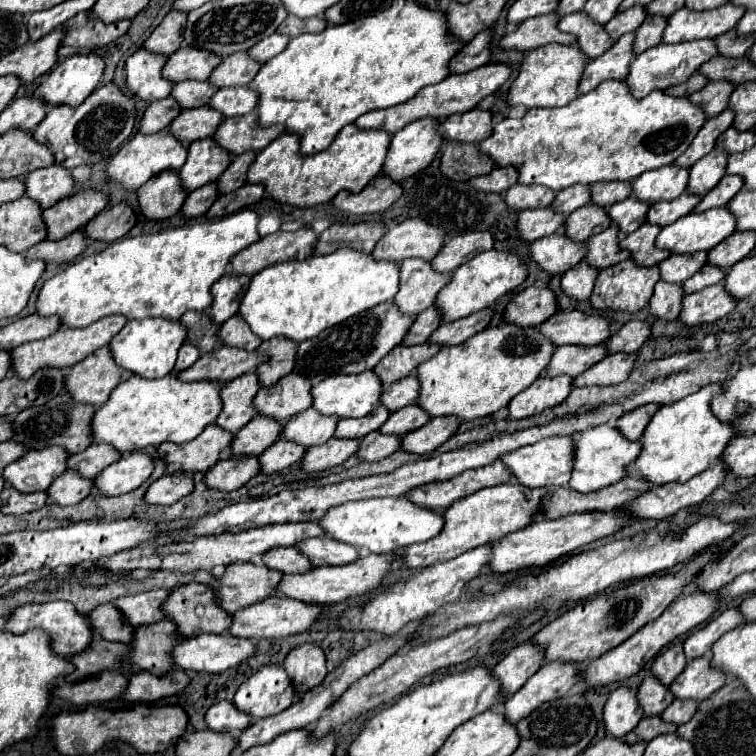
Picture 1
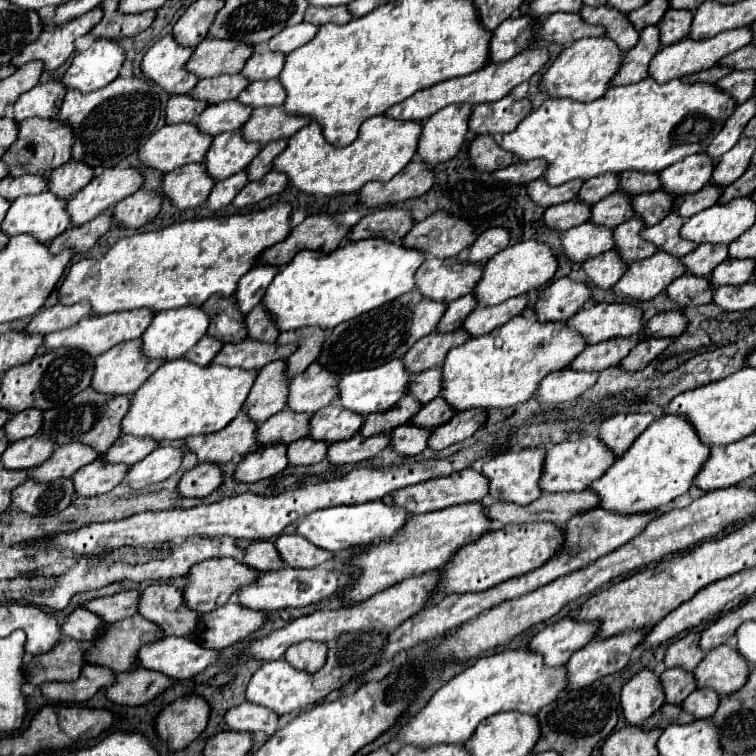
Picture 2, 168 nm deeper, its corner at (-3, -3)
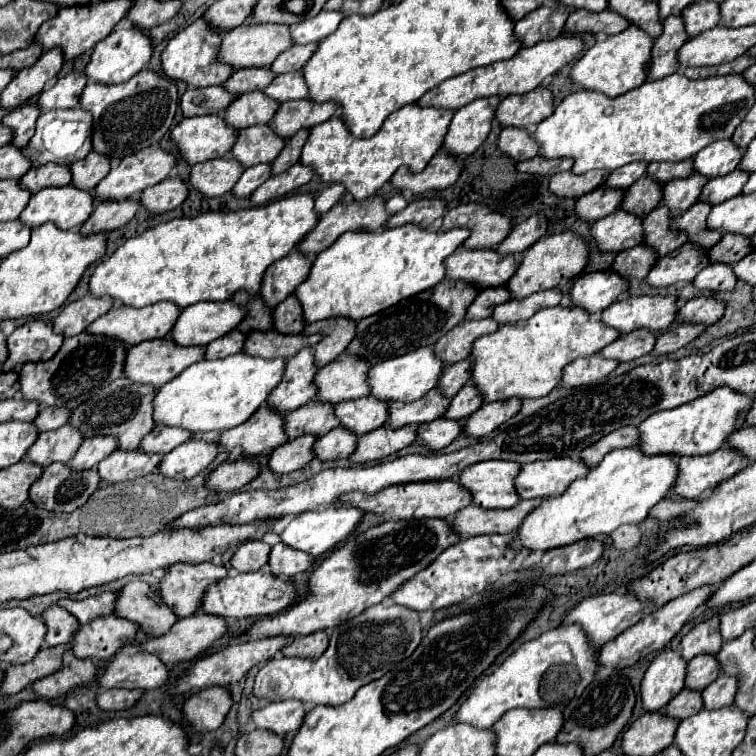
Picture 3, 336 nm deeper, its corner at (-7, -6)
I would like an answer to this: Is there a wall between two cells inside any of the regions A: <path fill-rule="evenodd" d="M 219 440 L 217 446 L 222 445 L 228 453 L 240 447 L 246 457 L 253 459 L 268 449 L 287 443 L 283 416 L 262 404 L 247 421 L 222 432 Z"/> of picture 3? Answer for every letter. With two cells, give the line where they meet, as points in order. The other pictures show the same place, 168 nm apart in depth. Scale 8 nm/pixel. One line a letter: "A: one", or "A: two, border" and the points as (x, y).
A: one

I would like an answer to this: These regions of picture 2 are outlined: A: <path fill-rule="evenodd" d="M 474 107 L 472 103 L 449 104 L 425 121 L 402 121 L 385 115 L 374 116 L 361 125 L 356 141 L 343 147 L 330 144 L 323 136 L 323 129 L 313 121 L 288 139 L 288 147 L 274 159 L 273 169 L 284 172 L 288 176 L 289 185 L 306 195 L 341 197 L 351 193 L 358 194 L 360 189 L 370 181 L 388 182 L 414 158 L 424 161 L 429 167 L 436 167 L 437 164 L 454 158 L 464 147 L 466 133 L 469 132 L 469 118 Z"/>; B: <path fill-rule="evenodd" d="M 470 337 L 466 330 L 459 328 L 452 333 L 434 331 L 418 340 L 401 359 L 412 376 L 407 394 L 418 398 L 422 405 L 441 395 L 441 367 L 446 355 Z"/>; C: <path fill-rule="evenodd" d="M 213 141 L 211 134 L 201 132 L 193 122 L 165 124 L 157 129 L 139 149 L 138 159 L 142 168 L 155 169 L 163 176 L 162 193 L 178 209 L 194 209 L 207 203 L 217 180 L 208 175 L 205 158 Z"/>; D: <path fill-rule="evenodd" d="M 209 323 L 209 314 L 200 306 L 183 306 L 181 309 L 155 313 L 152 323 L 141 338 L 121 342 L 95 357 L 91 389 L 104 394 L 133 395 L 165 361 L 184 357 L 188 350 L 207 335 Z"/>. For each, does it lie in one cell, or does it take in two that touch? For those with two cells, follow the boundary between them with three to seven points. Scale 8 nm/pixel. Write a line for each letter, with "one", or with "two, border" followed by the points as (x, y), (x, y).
A: two, border (423, 121), (415, 151), (416, 157)
B: two, border (440, 367), (429, 367), (412, 376)
C: two, border (203, 162), (179, 165), (165, 173)
D: two, border (141, 338), (140, 350), (150, 359), (164, 361)

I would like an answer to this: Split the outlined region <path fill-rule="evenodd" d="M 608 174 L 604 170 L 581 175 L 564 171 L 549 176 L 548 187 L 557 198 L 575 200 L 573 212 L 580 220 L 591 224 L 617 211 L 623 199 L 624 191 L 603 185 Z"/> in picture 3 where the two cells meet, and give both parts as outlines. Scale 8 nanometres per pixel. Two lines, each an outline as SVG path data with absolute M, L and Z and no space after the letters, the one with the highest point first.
M592 170L581 175L564 171L549 176L548 187L557 198L575 200L603 185L608 174L604 170Z
M600 185L593 189L591 193L577 197L573 212L578 218L586 223L593 223L598 219L603 219L613 211L618 210L618 206L623 199L624 191L607 188L606 185Z

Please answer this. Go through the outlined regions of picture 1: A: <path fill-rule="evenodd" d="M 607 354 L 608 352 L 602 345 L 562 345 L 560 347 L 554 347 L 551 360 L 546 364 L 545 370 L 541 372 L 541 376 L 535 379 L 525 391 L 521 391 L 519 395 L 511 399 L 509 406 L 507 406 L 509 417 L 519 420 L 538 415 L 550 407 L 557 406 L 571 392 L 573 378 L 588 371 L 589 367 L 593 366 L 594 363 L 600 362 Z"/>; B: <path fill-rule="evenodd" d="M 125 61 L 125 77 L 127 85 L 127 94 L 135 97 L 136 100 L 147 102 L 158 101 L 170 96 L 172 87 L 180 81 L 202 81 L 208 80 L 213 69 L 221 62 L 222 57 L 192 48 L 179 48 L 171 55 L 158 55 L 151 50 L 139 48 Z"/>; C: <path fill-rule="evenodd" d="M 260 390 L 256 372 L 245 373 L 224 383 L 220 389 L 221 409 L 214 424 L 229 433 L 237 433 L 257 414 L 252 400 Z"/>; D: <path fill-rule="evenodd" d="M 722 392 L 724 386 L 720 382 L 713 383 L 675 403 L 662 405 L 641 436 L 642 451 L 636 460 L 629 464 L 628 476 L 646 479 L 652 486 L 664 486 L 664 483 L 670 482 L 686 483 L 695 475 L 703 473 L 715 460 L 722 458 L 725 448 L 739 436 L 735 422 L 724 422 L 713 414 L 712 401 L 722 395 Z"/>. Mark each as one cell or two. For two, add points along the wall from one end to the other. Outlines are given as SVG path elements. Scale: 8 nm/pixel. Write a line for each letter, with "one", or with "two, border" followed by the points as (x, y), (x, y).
A: two, border (541, 376), (551, 377), (558, 374), (567, 374), (573, 377)
B: two, border (167, 56), (161, 69), (161, 75), (173, 84)
C: one
D: one

